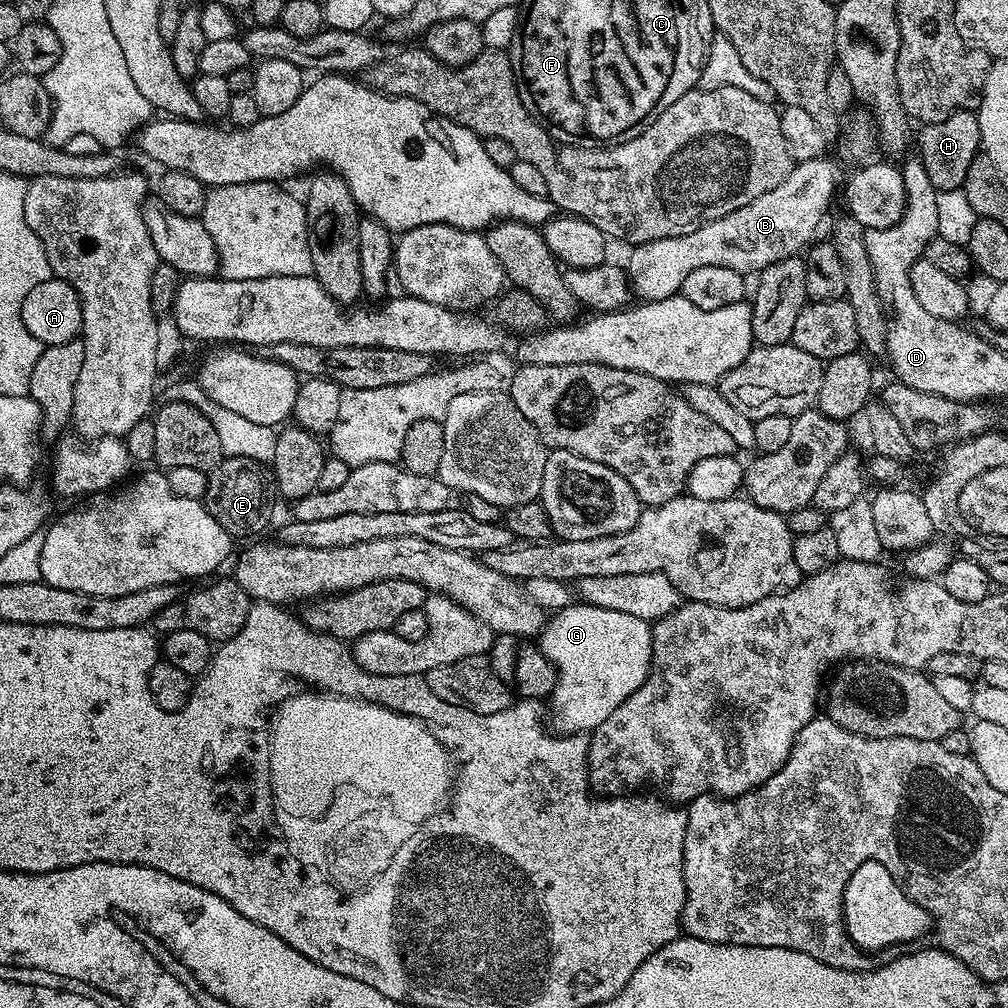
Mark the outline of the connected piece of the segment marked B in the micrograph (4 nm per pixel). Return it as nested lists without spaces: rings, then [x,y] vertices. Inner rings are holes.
[[[829,158],[799,161],[791,170],[788,177],[774,190],[766,190],[766,194],[758,194],[754,202],[746,202],[733,212],[727,212],[722,218],[706,222],[698,230],[690,234],[682,234],[678,238],[658,238],[654,242],[637,244],[631,249],[626,263],[628,281],[632,284],[633,293],[641,301],[661,300],[677,295],[686,282],[686,277],[701,266],[726,266],[726,270],[738,270],[745,274],[758,274],[766,266],[778,262],[782,258],[800,256],[817,239],[816,231],[832,204],[832,195],[837,195],[836,175],[840,168]]]

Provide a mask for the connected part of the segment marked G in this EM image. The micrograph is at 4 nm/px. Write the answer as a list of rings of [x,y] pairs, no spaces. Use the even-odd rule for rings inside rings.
[[[574,602],[568,608],[555,613],[547,621],[544,631],[538,637],[538,643],[542,654],[546,654],[548,661],[556,667],[556,685],[550,697],[550,703],[552,703],[550,724],[552,716],[553,726],[551,724],[551,727],[560,734],[591,734],[595,728],[602,726],[602,722],[606,722],[606,718],[610,718],[610,714],[614,714],[614,710],[618,710],[618,706],[622,706],[622,702],[626,702],[626,698],[630,698],[630,694],[634,694],[634,690],[638,690],[638,686],[642,686],[642,682],[646,682],[648,672],[652,668],[652,624],[642,618],[634,618],[634,614],[622,614],[618,610],[602,610],[602,606]]]

